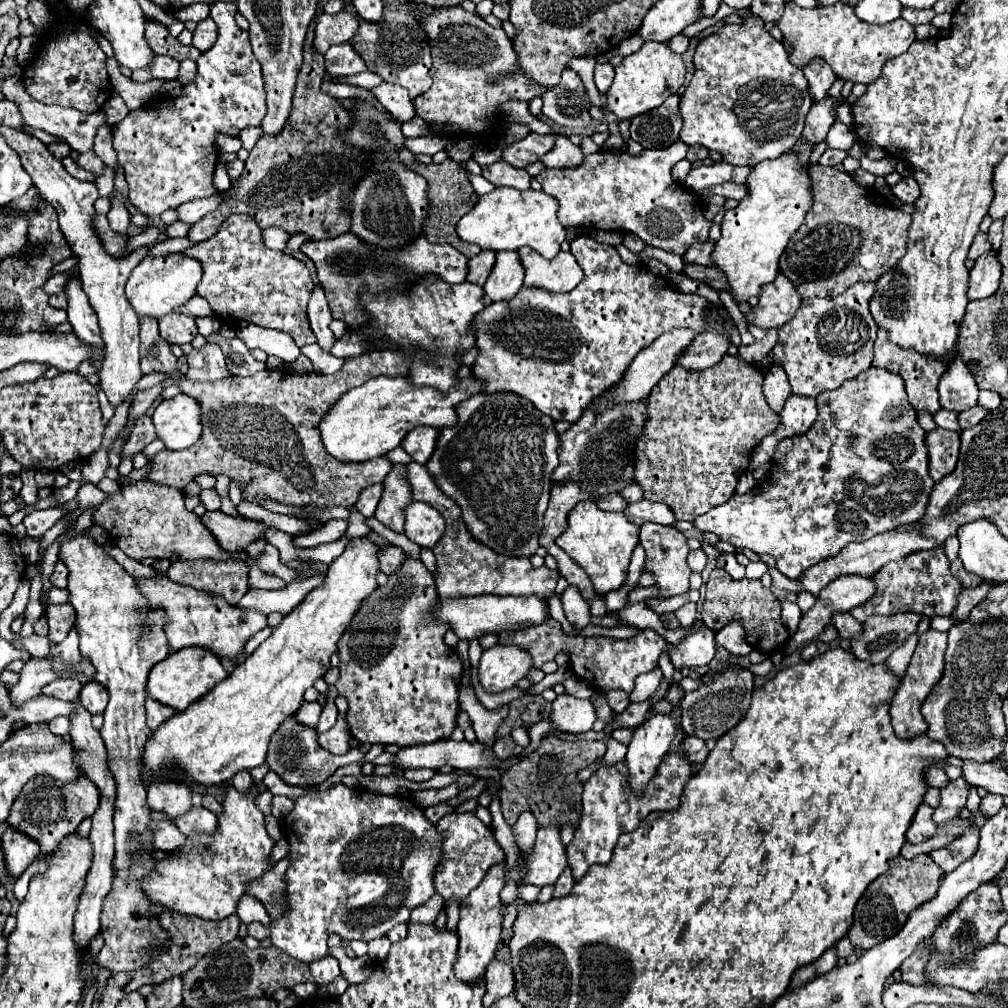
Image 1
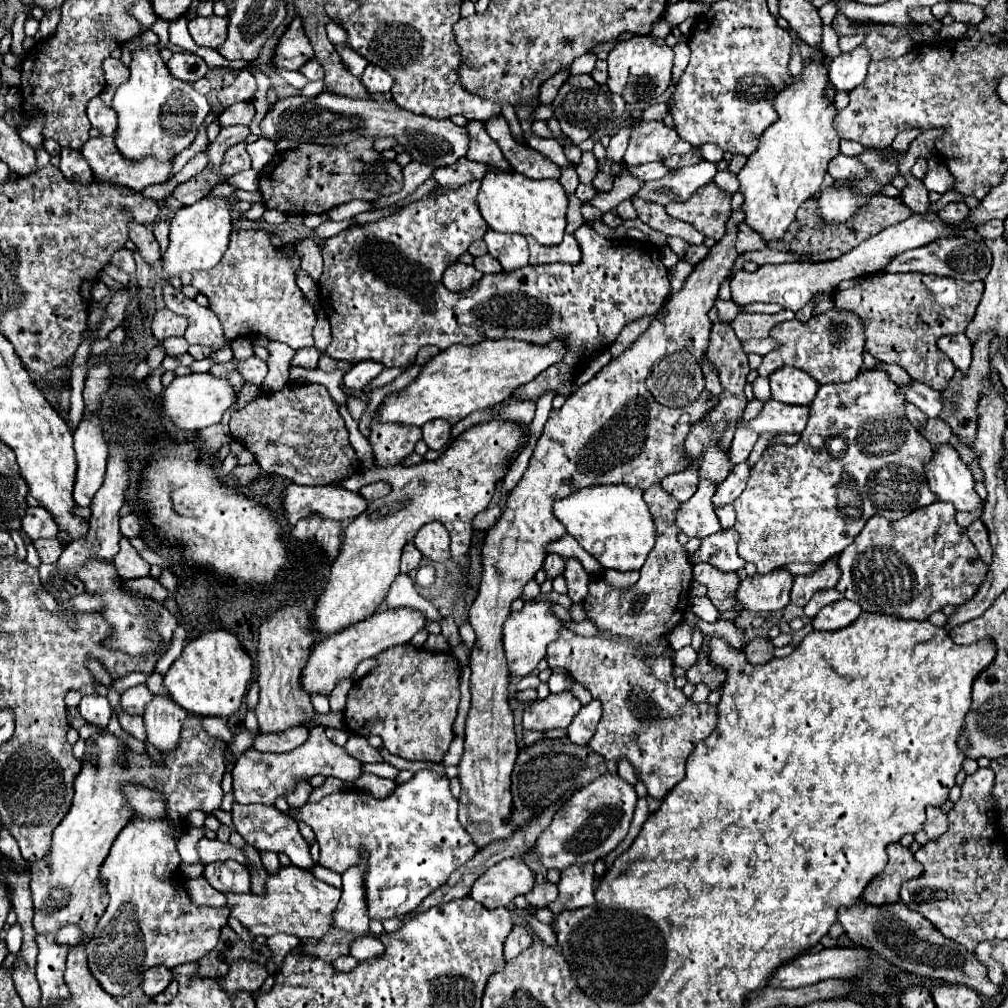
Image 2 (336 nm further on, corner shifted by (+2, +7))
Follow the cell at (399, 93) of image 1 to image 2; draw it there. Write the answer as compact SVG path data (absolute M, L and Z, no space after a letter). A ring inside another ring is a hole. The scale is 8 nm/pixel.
M368 65L368 67L364 69L362 83L364 83L364 87L366 87L370 93L386 93L386 91L390 91L390 87L394 85L392 77L390 77L386 71L378 69L376 65Z

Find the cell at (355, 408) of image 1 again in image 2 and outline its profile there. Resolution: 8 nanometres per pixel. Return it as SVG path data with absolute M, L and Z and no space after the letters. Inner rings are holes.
M484 339L474 347L450 345L448 349L434 355L408 387L384 397L376 409L376 421L420 427L432 419L446 419L450 425L454 425L472 411L502 403L512 395L512 389L532 381L550 365L562 361L564 353L566 349L562 341L534 345L514 339Z

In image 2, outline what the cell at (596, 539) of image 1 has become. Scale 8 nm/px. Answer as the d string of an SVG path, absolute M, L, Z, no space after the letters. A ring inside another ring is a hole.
M600 485L580 489L578 493L572 493L570 497L556 501L554 515L566 527L568 535L572 535L604 569L638 571L646 561L646 555L654 547L654 521L642 499L642 491L630 489L628 485Z

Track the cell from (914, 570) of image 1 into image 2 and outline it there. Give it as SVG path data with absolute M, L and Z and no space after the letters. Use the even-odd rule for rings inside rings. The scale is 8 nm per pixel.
M936 501L928 507L916 509L914 513L898 521L872 517L862 529L862 533L854 539L854 545L846 547L840 553L838 567L842 571L842 577L836 589L814 593L810 603L804 607L806 617L812 619L822 607L840 601L842 595L862 605L862 609L868 613L886 613L902 619L920 619L920 621L928 619L934 611L940 611L944 607L958 607L966 603L978 591L978 585L982 583L988 567L978 557L978 551L974 549L972 541L966 537L966 531L954 521L954 513L956 513L954 505Z

